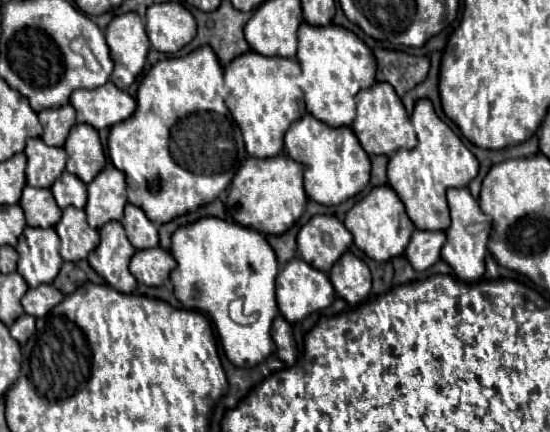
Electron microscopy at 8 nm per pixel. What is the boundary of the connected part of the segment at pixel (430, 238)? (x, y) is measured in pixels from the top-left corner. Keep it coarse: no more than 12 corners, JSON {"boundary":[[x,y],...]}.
{"boundary":[[414,230],[404,256],[414,270],[430,268],[444,232]]}

